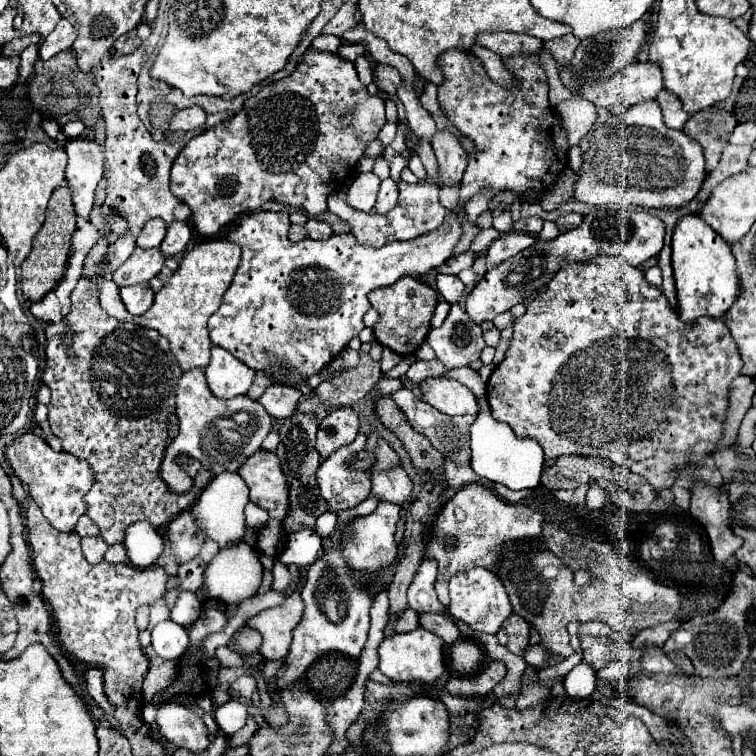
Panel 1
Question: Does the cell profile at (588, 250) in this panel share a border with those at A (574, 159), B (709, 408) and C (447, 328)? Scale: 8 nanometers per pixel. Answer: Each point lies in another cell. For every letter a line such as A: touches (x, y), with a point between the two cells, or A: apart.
A: apart
B: touches (584, 262)
C: touches (471, 318)

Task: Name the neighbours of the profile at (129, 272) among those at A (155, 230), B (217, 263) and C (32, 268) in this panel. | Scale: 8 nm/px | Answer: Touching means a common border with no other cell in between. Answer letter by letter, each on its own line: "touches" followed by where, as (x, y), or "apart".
A: touches (147, 248)
B: touches (115, 283)
C: apart

